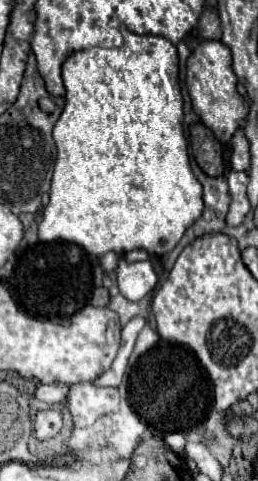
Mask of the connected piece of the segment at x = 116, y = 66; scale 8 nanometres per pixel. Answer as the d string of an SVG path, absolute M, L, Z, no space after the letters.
M124 29L124 45L118 49L92 47L70 53L62 67L62 77L66 105L52 133L56 161L50 203L44 207L38 227L40 241L74 243L92 257L106 255L108 251L124 255L132 249L146 249L156 255L172 251L204 209L202 185L190 169L182 131L176 47L160 35L138 35Z

